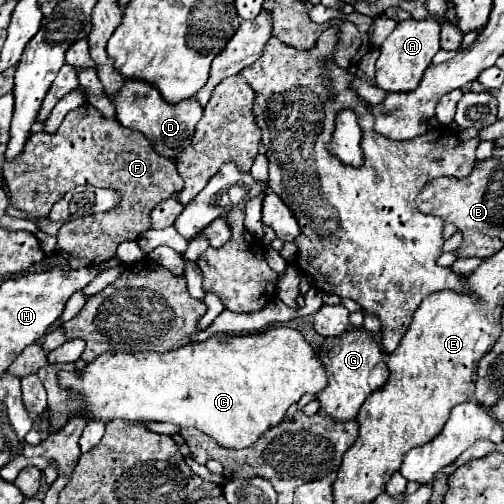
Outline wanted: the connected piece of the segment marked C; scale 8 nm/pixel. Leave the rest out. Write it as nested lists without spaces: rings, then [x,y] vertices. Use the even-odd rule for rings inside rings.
[[[273,327],[253,335],[213,335],[207,341],[191,343],[167,353],[103,353],[81,371],[59,371],[59,387],[71,397],[79,397],[81,405],[71,413],[97,421],[133,421],[133,423],[173,423],[179,427],[197,427],[213,437],[219,445],[243,449],[255,443],[267,429],[285,419],[291,403],[305,393],[317,395],[327,385],[327,375],[319,353],[289,327]]]

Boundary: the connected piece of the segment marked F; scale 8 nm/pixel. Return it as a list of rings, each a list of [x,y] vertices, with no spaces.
[[[91,105],[69,111],[59,129],[61,131],[53,135],[45,131],[33,133],[23,149],[23,155],[19,155],[19,163],[3,165],[11,205],[29,213],[31,217],[45,217],[49,215],[51,207],[77,185],[123,191],[121,205],[115,207],[115,211],[69,219],[57,233],[57,251],[71,263],[73,269],[99,265],[113,259],[119,243],[135,241],[151,227],[151,209],[183,189],[183,179],[177,173],[175,161],[155,153],[147,137],[143,137],[139,131],[123,127],[117,119],[103,117]]]

